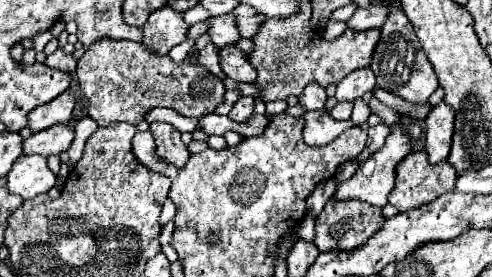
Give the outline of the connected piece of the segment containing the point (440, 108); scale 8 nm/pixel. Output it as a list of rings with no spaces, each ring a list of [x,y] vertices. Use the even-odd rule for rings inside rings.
[[[444,101],[432,105],[428,117],[424,119],[426,127],[426,153],[430,163],[438,163],[448,157],[450,143],[454,135],[454,111]]]

